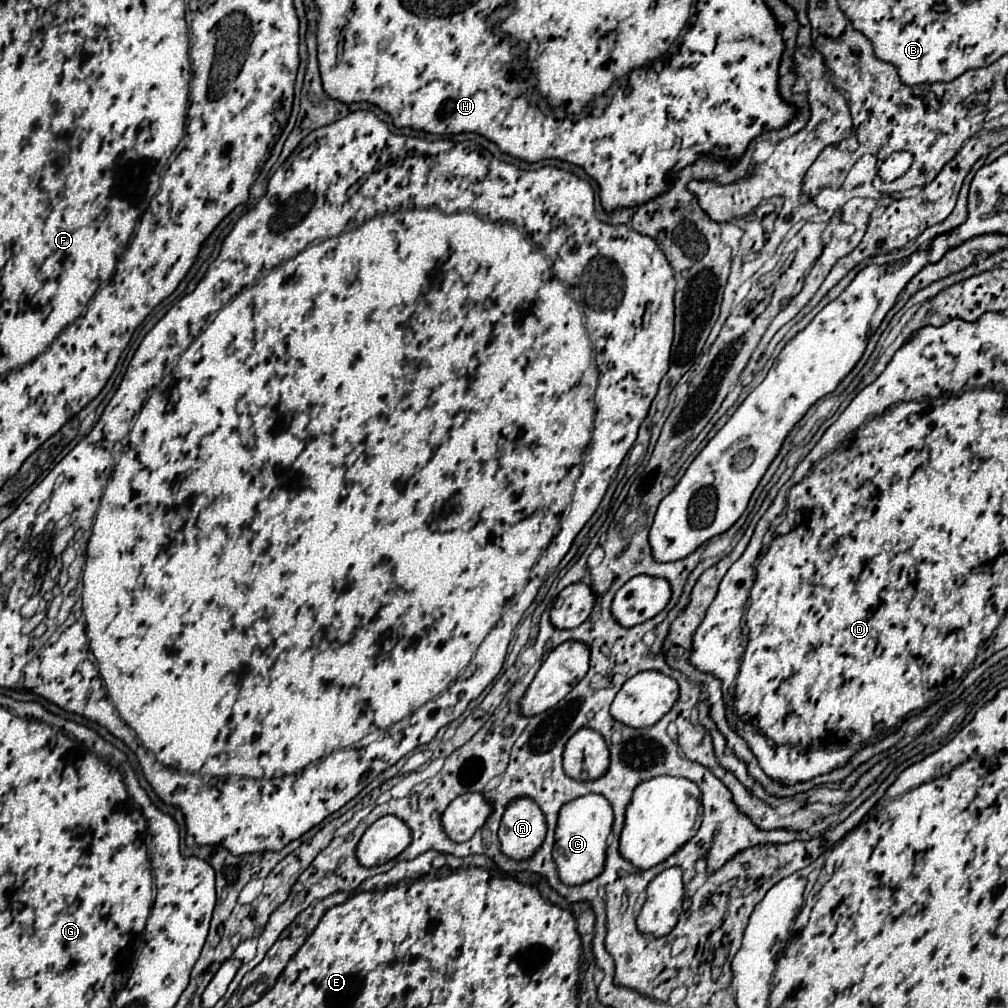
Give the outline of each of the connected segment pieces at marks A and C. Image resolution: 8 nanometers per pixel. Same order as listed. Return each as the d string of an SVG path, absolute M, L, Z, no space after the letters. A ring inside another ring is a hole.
M532 798L512 800L500 820L500 848L506 856L514 860L530 858L536 848L544 842L546 820L542 810Z
M586 794L566 802L558 812L554 862L564 884L584 884L594 880L606 864L606 838L612 832L612 806L602 794Z

